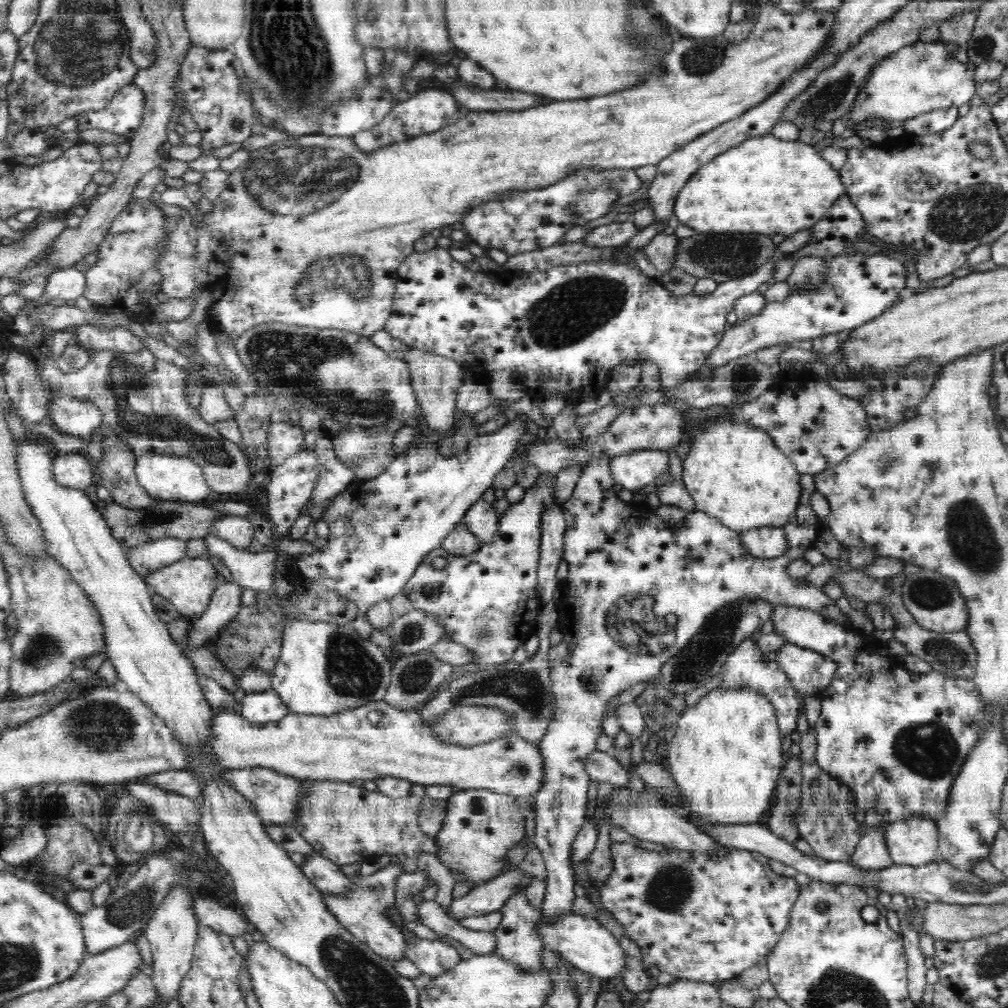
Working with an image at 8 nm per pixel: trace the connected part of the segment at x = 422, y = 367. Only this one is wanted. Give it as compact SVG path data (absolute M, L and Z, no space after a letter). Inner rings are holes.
M411 347L405 352L404 361L410 367L410 380L412 389L416 394L419 411L424 419L426 427L432 429L434 433L444 433L446 435L455 426L455 412L457 410L458 390L464 383L465 366L460 361L452 358L441 357L426 350Z

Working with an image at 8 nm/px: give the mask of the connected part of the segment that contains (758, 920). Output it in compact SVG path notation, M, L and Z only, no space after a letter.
M612 841L610 844L610 856L614 863L614 870L608 876L608 880L604 882L604 886L598 889L602 908L609 912L618 924L624 927L624 937L628 937L638 945L640 954L643 954L641 963L645 967L654 966L655 964L660 972L666 972L666 974L671 974L679 979L711 983L734 981L741 972L756 966L776 947L782 934L788 929L792 908L797 902L802 888L802 886L798 885L795 878L780 876L772 872L767 864L761 864L758 860L755 860L750 851L732 849L731 847L723 847L722 852L712 853L711 856L708 856L708 853L684 852L684 850L670 847L666 847L665 851L656 852L656 850L647 850L636 846L632 842Z

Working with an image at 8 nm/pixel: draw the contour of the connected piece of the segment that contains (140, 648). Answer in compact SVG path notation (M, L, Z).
M30 440L22 442L20 448L17 447L17 470L20 473L24 500L28 501L28 507L32 509L32 513L40 522L41 530L44 532L44 541L48 543L48 552L68 570L76 584L82 587L94 608L100 613L100 620L104 625L107 657L118 673L120 686L130 689L140 697L144 704L163 718L184 746L200 748L202 744L208 742L209 723L212 722L214 708L204 697L202 685L198 681L198 673L191 664L192 660L172 640L167 623L162 622L155 613L150 586L132 568L122 544L113 538L111 529L101 512L101 506L92 502L82 490L76 487L60 486L55 481L54 471L52 471L54 454L58 452L53 450L53 454L50 454L44 448L44 444L32 444Z

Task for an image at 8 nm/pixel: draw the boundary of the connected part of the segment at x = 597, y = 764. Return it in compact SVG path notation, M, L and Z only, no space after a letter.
M600 748L586 756L584 769L592 779L598 783L608 782L616 788L624 788L630 784L628 768L620 765L618 759L611 752L600 751Z

